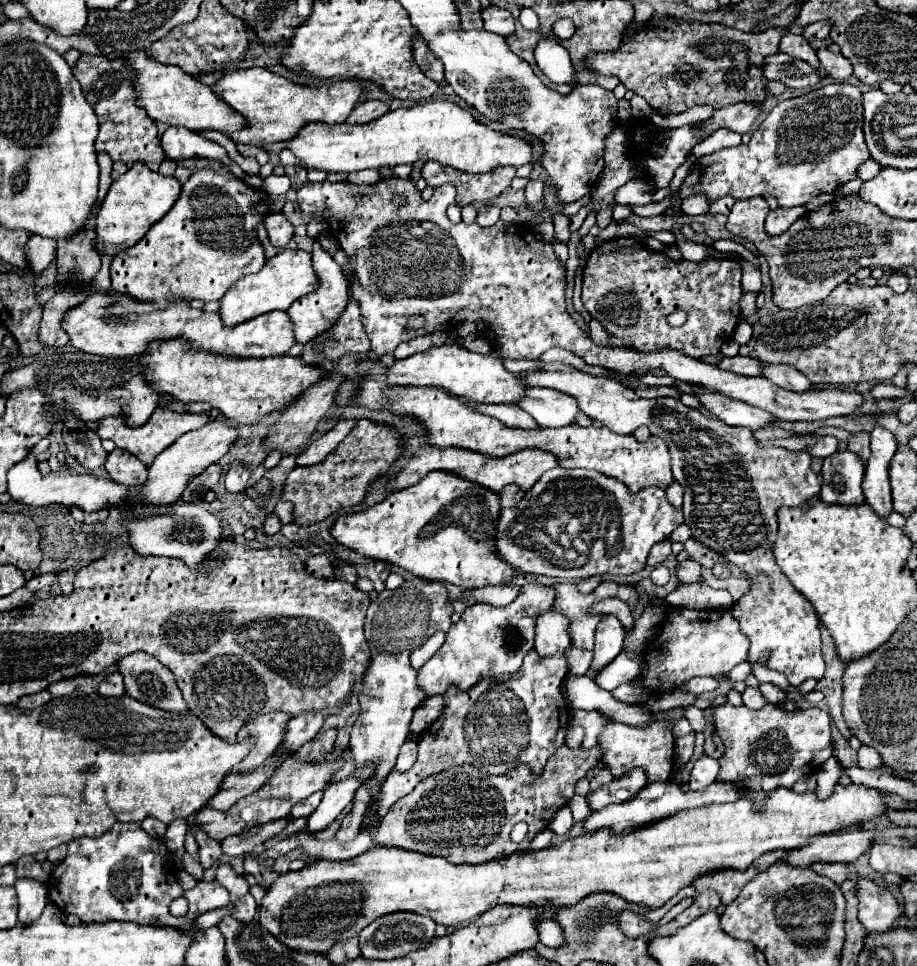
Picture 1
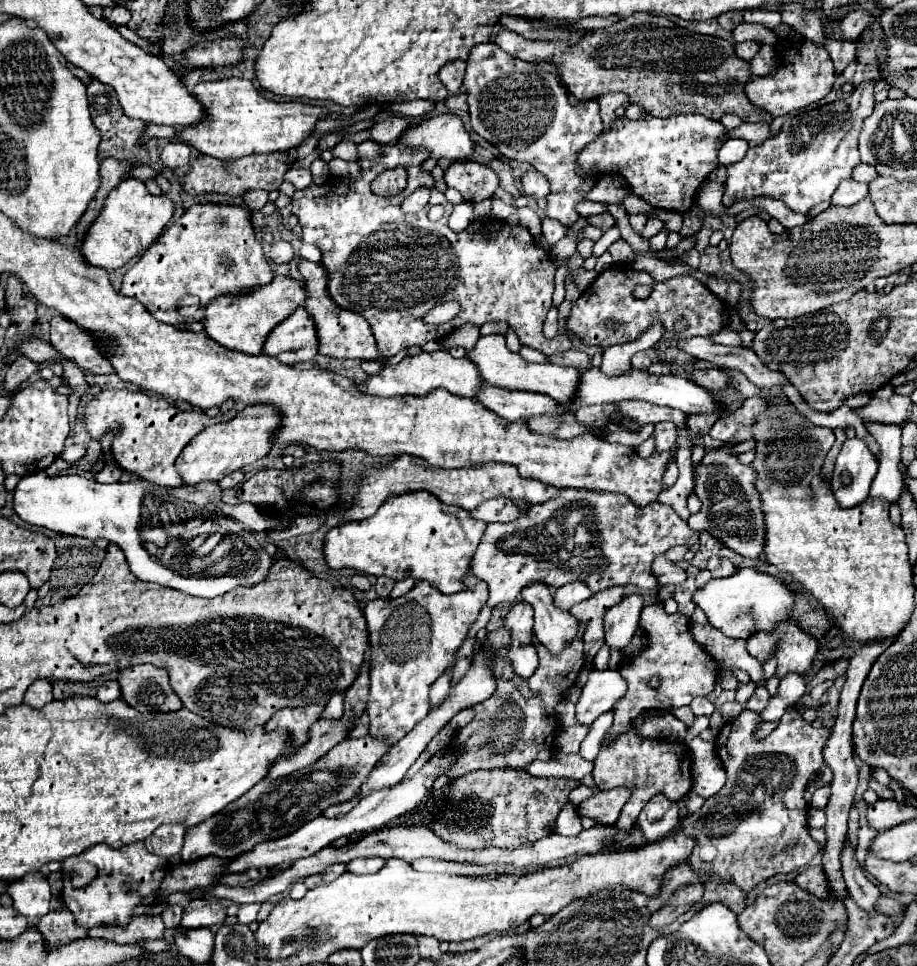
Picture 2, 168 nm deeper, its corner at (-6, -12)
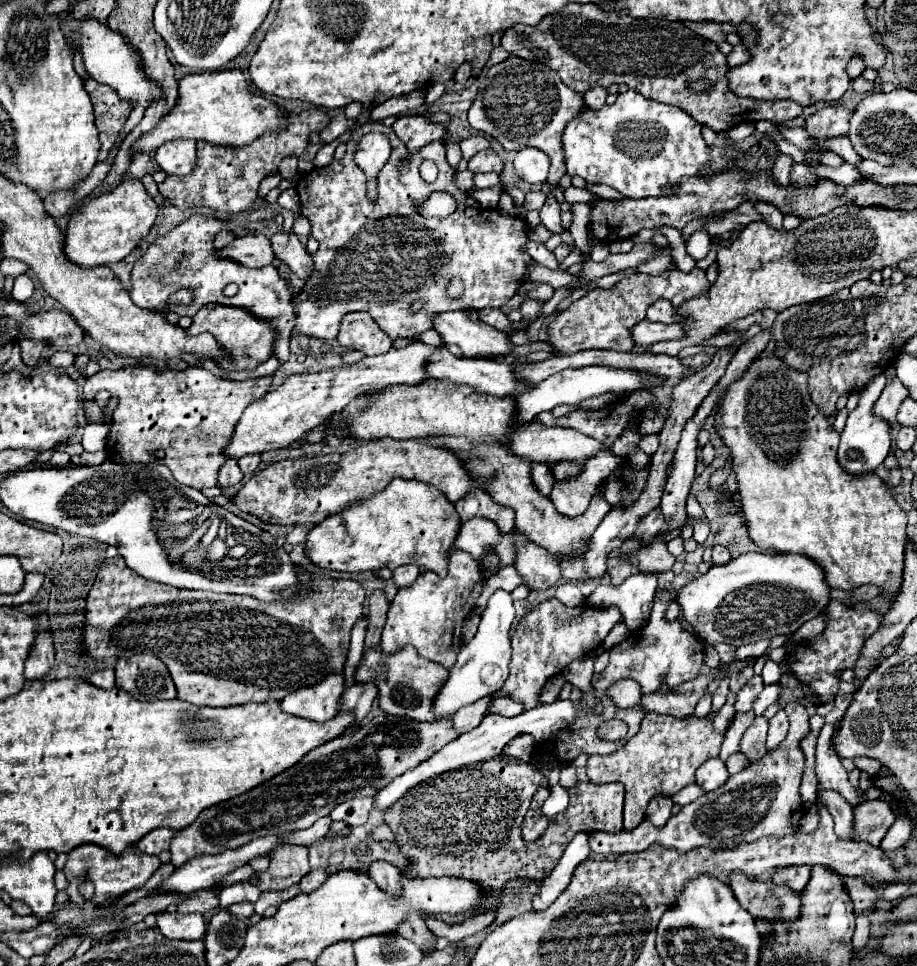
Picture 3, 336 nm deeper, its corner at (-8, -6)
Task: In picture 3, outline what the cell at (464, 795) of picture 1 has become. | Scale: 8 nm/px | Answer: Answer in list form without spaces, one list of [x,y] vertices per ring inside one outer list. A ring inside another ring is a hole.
[[[540,788],[534,798],[532,798],[532,808],[528,810],[524,824],[522,824],[522,836],[526,842],[536,840],[538,836],[542,836],[548,828],[548,816],[542,814],[542,804],[546,802],[546,798],[550,796],[548,788]]]

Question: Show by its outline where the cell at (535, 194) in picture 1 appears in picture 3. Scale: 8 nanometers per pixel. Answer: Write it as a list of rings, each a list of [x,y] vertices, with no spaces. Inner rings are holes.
[[[522,148],[514,156],[514,168],[518,176],[530,184],[546,182],[550,158],[538,148]]]

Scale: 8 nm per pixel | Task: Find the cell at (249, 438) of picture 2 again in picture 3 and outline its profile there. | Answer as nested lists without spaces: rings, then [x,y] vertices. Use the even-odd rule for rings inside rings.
[[[412,342],[404,348],[390,348],[380,356],[366,356],[360,362],[344,366],[322,366],[314,364],[302,374],[290,376],[276,390],[270,390],[262,400],[252,402],[240,418],[230,446],[224,450],[226,458],[242,458],[246,454],[264,454],[270,450],[286,448],[302,434],[322,426],[334,414],[342,412],[354,398],[378,392],[392,384],[420,384],[426,376],[424,360],[432,352],[432,346]]]

